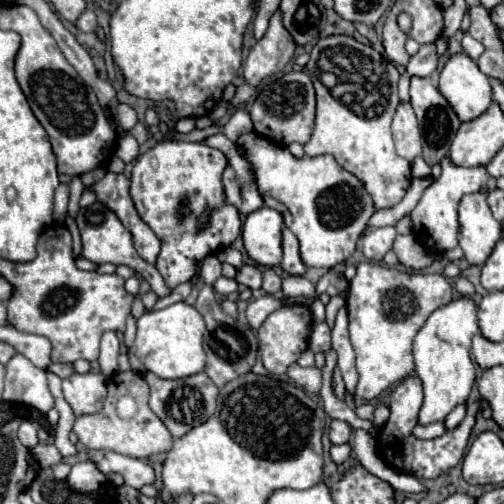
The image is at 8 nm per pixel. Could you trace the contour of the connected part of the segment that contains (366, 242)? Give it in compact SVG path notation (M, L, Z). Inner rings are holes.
M376 228L370 234L362 238L362 252L368 260L380 262L388 250L392 250L392 238L390 232L384 232L384 228Z

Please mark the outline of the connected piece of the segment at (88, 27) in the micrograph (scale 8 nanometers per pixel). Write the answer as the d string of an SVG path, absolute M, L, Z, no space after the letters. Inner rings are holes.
M86 8L78 20L74 22L74 26L80 30L80 32L94 32L96 30L96 16L92 12L92 8Z

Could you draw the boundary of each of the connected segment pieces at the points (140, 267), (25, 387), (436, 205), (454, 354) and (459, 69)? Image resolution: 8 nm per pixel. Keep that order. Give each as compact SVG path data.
M94 202L92 206L88 208L80 208L78 216L76 216L76 224L80 228L80 236L82 236L82 256L90 262L96 262L96 264L104 264L104 262L112 262L112 264L126 264L130 266L136 274L140 274L144 280L148 280L148 284L152 286L152 290L156 292L158 298L164 298L168 296L172 290L166 286L164 278L160 276L160 272L148 264L146 260L142 260L132 244L132 234L122 226L120 218L110 210L106 208L102 202Z
M16 354L6 364L6 386L4 386L6 402L20 402L32 406L46 414L54 408L54 398L48 388L46 370L36 368L26 356Z
M444 158L440 164L442 164L442 176L424 190L420 202L410 212L410 220L414 224L416 238L420 238L420 242L432 254L444 254L458 244L458 240L456 240L456 236L458 236L458 202L464 194L480 192L480 188L484 188L484 184L488 180L488 172L484 166L460 168L460 166L454 166L448 158Z
M456 298L452 304L438 308L424 328L416 334L412 354L416 364L416 376L422 380L424 402L418 414L418 424L434 424L444 422L444 418L452 412L454 406L464 404L472 384L476 380L476 370L470 360L470 342L472 336L478 334L478 318L476 304L470 298Z
M454 54L440 72L440 92L460 122L470 122L492 104L490 78L466 54Z

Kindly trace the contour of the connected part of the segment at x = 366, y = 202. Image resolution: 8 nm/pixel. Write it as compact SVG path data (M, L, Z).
M254 132L240 136L236 144L238 152L250 162L250 172L258 184L264 206L278 210L284 216L284 224L300 240L302 262L314 268L334 268L348 260L376 210L360 180L340 168L328 154L294 158L286 146L272 144L272 140L264 140Z

